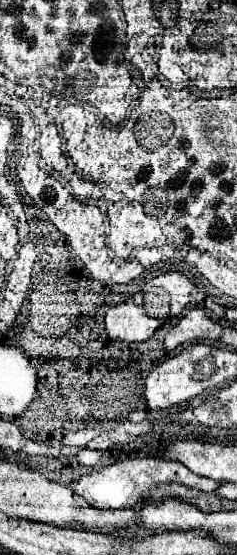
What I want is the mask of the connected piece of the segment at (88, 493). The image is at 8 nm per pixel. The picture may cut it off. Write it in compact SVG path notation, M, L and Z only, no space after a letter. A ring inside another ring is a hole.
M135 458L135 460L115 462L97 474L81 476L73 484L73 490L77 494L81 494L95 508L117 510L117 508L135 508L139 502L143 502L143 492L155 490L157 486L167 486L173 482L181 482L181 486L191 488L191 490L195 488L201 492L215 492L213 480L199 476L199 474L193 474L187 466L181 466L181 462L163 460L163 458Z

